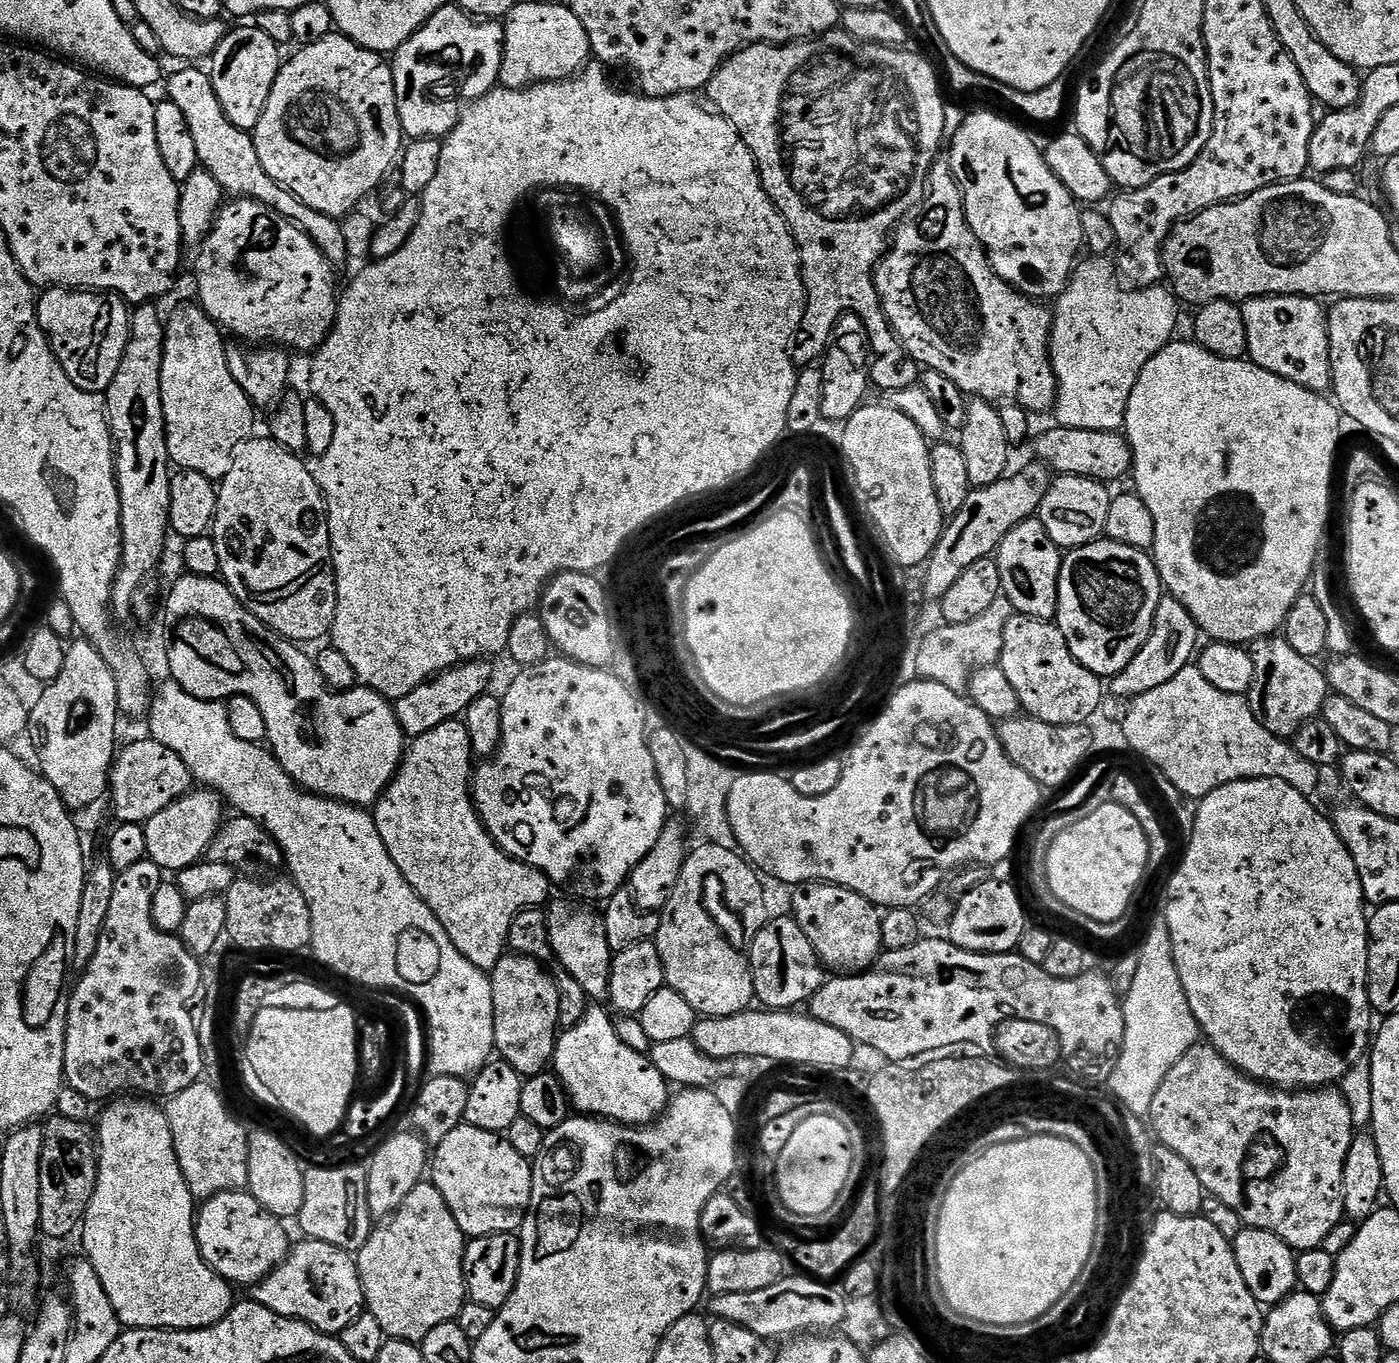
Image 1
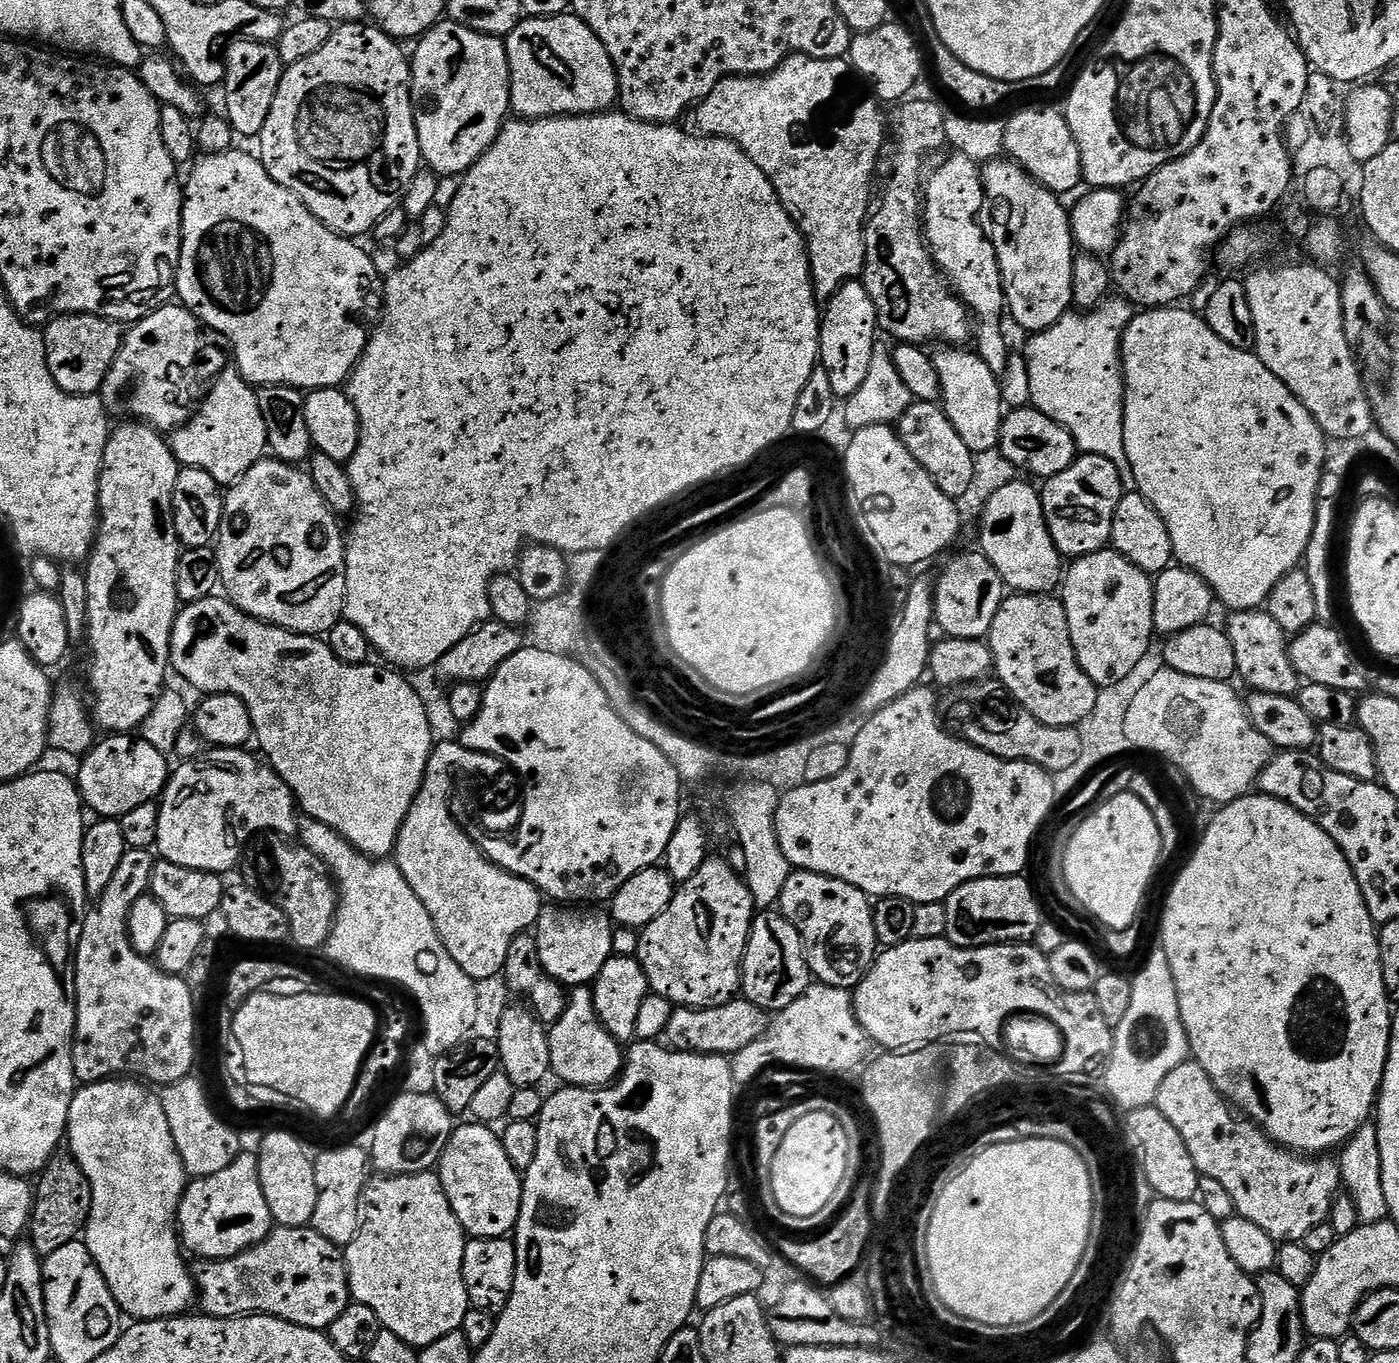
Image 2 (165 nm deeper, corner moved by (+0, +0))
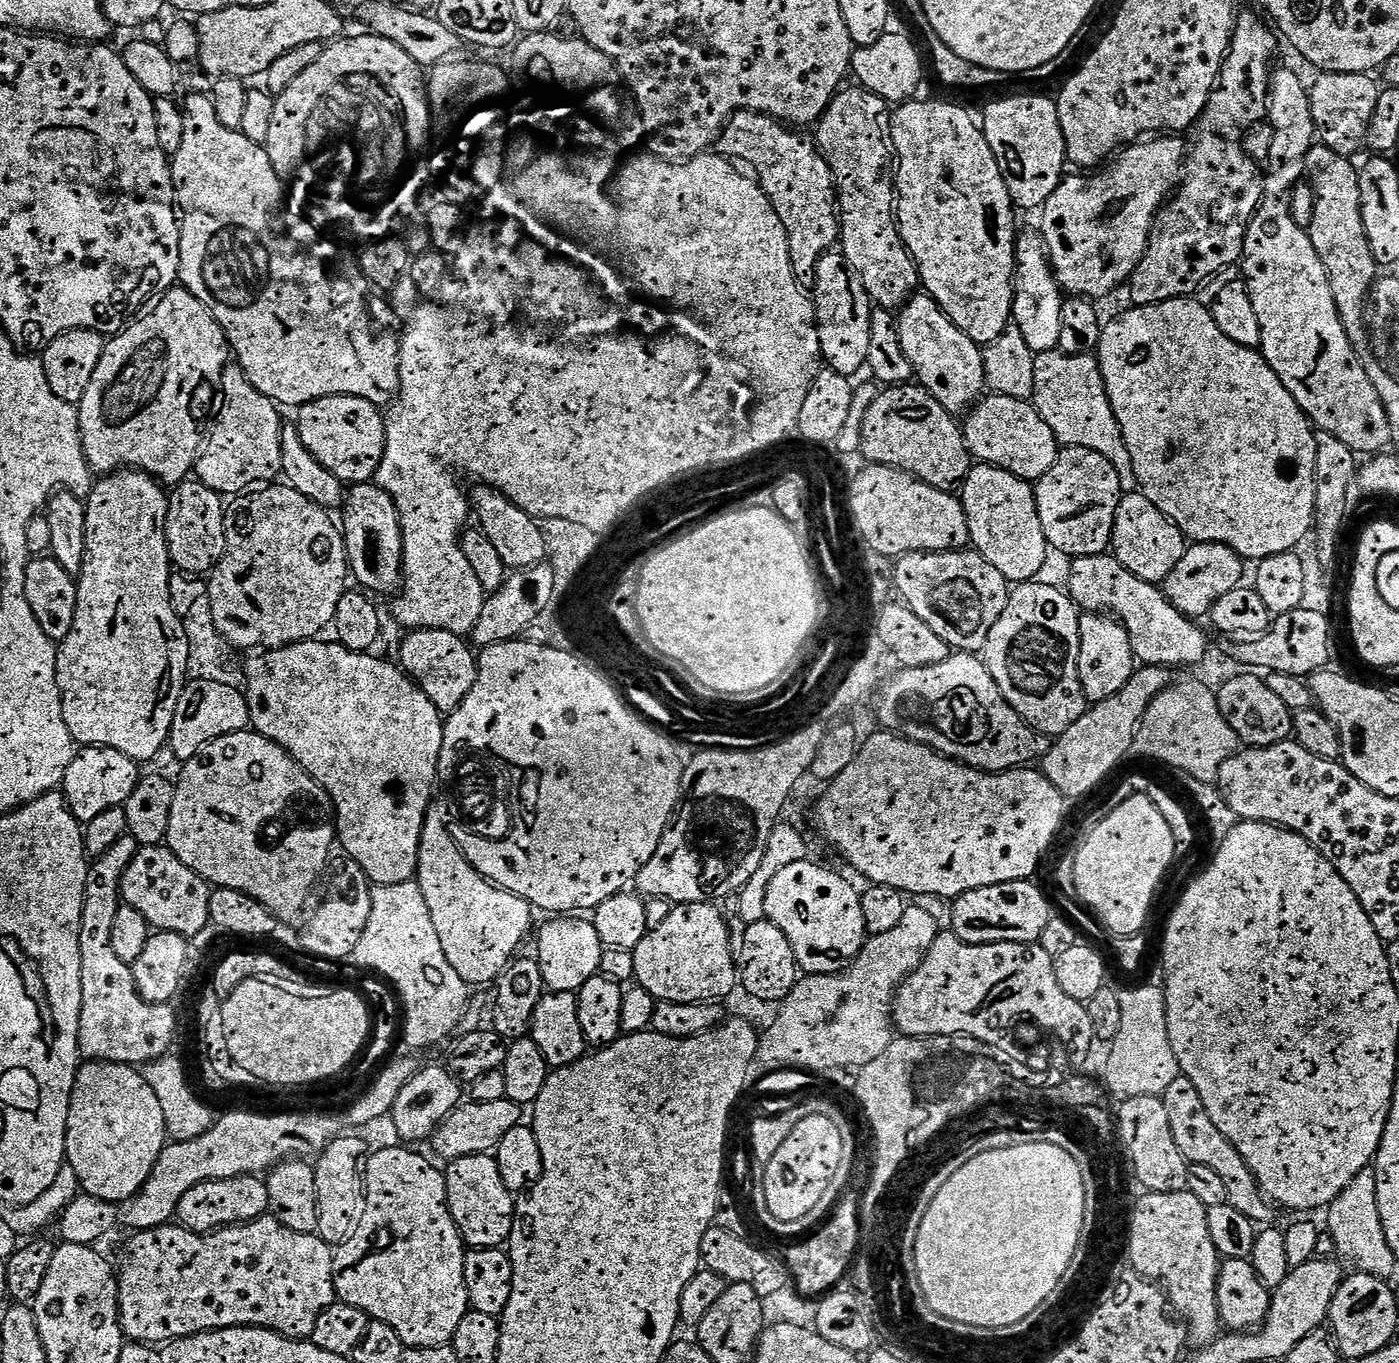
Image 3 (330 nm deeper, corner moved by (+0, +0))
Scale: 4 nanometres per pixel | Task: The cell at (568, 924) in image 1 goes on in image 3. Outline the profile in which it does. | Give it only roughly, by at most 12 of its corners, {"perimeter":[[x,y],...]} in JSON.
{"perimeter":[[556,916],[536,959],[551,992],[599,973],[604,946],[591,919]]}

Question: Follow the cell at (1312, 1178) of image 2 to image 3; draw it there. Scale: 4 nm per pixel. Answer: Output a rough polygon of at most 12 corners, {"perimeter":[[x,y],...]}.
{"perimeter":[[1182,1074],[1162,1099],[1178,1150],[1226,1182],[1257,1225],[1274,1211],[1256,1175]]}

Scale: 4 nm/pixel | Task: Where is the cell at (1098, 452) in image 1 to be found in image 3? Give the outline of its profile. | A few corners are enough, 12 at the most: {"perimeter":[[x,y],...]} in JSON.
{"perimeter":[[988,394],[967,413],[969,453],[1035,482],[1058,441],[1035,404]]}

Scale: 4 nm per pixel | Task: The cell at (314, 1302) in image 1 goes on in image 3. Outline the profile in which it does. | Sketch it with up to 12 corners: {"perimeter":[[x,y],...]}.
{"perimeter":[[270,1214],[137,1232],[120,1329],[311,1337],[336,1253]]}

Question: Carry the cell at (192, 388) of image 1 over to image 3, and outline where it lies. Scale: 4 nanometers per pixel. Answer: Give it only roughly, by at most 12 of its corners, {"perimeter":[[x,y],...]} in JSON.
{"perimeter":[[225,371],[195,479],[224,498],[281,475],[281,409]]}

